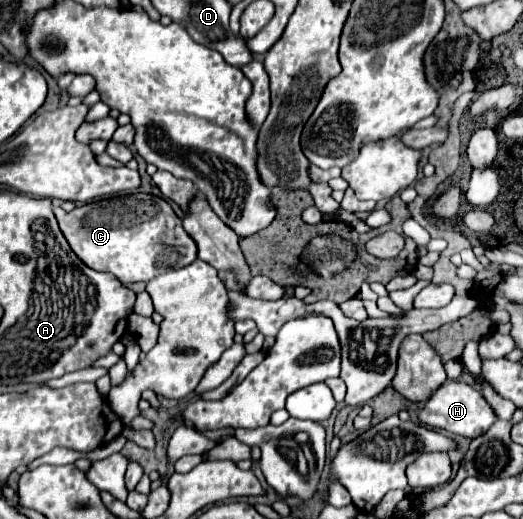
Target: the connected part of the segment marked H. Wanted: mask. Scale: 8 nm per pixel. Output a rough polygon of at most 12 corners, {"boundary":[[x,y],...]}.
{"boundary":[[445,381],[419,419],[473,439],[497,417],[465,381]]}

